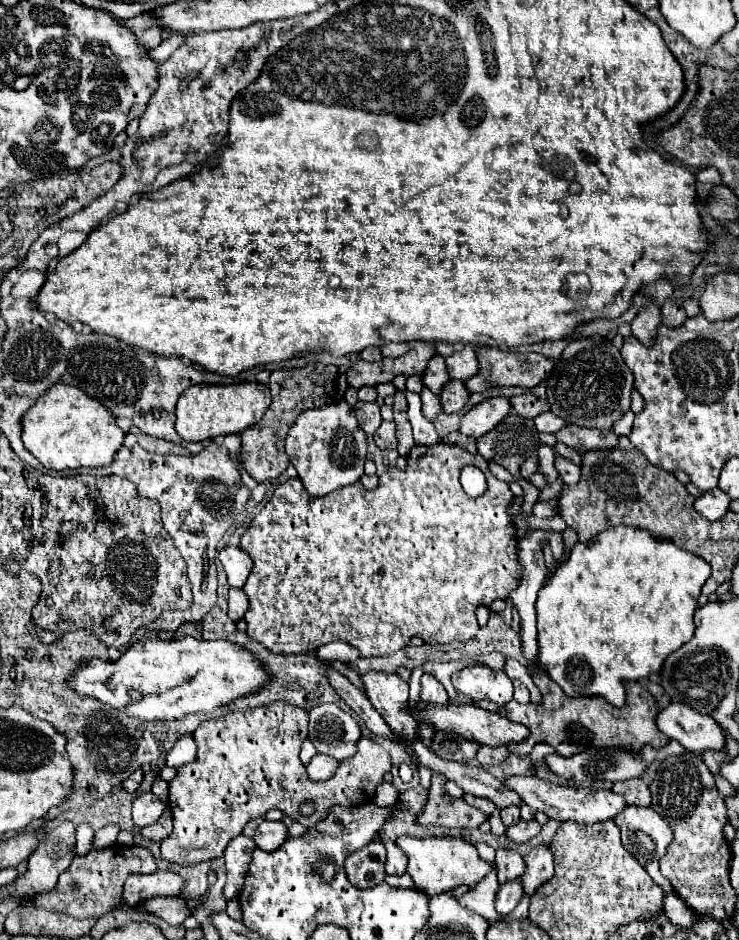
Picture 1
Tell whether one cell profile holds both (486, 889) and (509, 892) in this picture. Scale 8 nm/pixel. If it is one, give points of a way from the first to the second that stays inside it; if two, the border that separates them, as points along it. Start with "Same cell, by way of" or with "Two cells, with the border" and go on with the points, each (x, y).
Two cells, with the border (499, 886), (495, 900), (495, 910), (497, 910), (497, 912), (503, 918)

